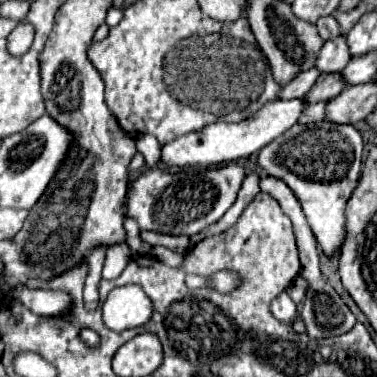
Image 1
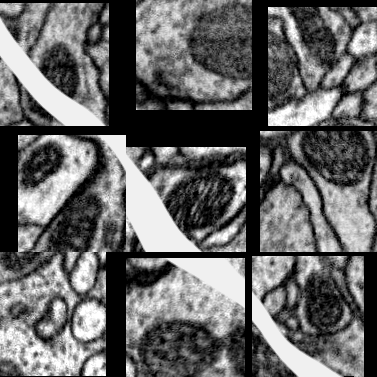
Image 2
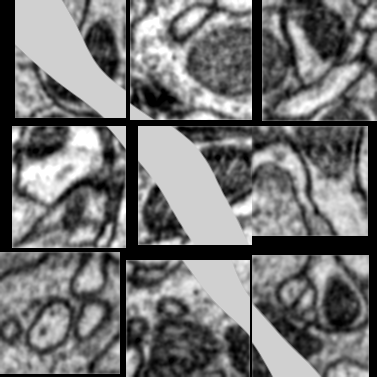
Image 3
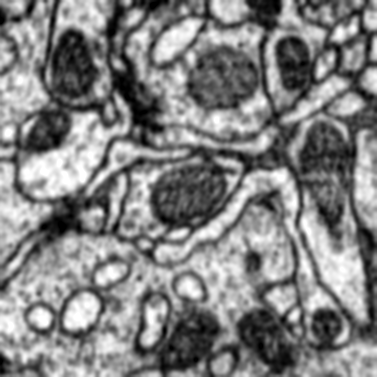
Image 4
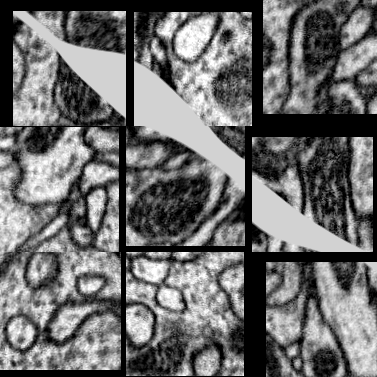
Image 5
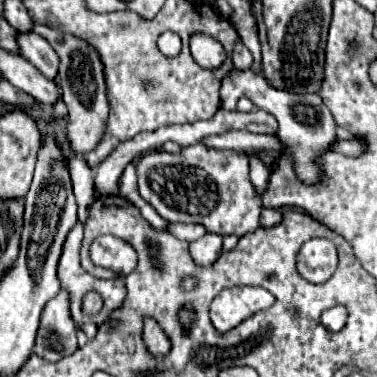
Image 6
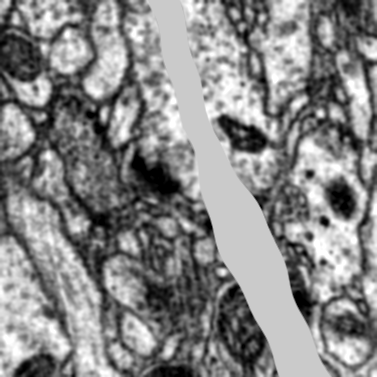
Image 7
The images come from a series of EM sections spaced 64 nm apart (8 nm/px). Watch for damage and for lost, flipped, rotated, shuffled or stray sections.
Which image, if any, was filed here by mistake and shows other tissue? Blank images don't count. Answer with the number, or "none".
7

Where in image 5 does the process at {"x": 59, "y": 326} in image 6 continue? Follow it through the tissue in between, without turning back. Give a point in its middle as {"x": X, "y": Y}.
{"x": 323, "y": 362}

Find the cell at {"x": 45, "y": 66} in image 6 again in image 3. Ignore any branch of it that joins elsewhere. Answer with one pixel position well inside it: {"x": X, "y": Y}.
{"x": 356, "y": 45}

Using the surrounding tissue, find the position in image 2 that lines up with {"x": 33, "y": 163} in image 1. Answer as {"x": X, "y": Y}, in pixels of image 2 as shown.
{"x": 42, "y": 181}

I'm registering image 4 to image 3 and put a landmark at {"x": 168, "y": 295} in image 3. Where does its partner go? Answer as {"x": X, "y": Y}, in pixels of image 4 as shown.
{"x": 186, "y": 275}

